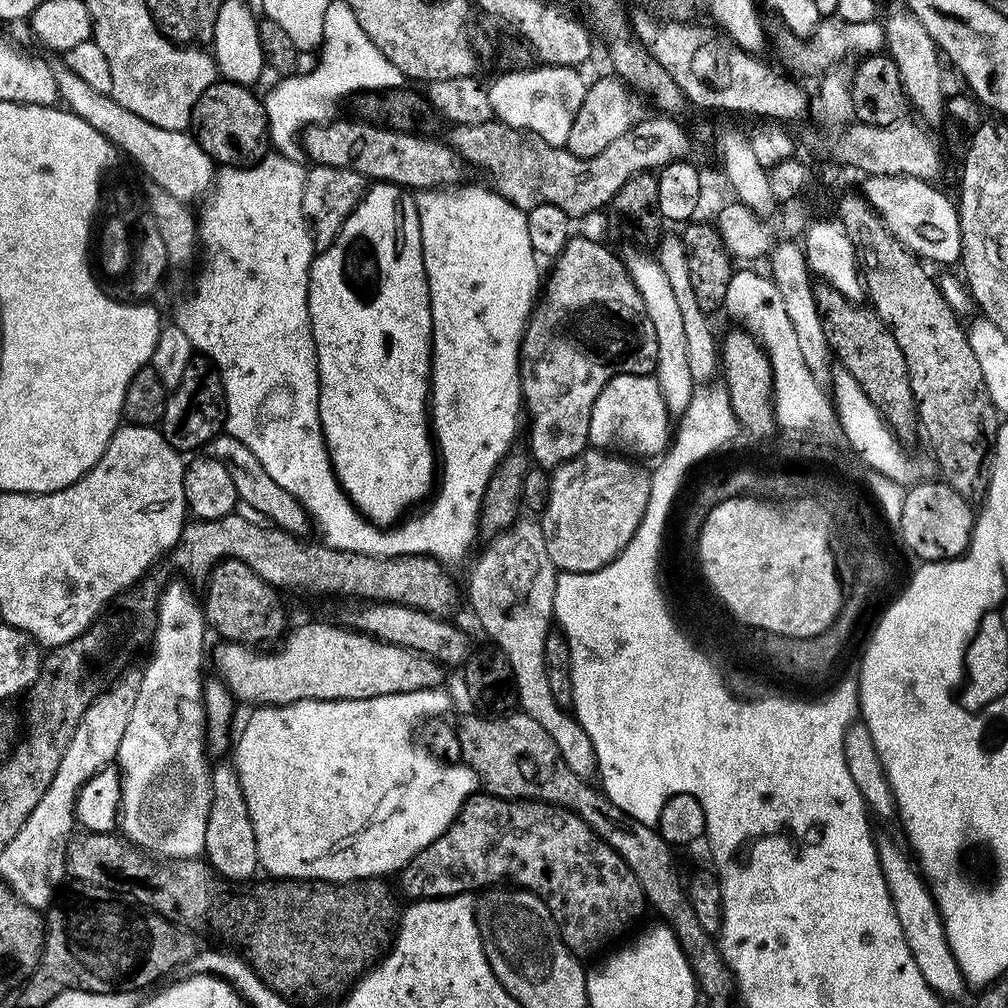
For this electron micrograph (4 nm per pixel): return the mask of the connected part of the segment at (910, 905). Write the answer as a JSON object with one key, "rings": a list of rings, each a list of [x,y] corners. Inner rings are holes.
{"rings":[[[881,839],[876,845],[882,874],[888,883],[894,914],[898,914],[898,922],[902,926],[906,946],[910,946],[910,954],[914,958],[914,962],[918,962],[918,970],[922,970],[922,978],[926,978],[926,982],[937,997],[960,996],[963,994],[964,988],[966,989],[966,981],[964,975],[960,973],[960,967],[954,954],[950,950],[950,942],[946,938],[946,930],[940,917],[940,911],[929,885],[925,883],[921,873],[914,867],[909,853],[903,847],[901,848],[892,840],[883,841]]]}

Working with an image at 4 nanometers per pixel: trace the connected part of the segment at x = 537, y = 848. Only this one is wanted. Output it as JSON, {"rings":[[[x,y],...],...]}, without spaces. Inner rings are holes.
{"rings":[[[487,794],[472,795],[452,825],[400,869],[398,879],[399,895],[403,899],[405,896],[408,902],[447,900],[450,896],[476,894],[493,886],[515,886],[532,892],[542,898],[564,944],[577,958],[599,957],[605,950],[611,949],[611,944],[623,932],[630,931],[632,923],[646,911],[642,886],[622,857],[598,834],[594,834],[582,818],[554,804],[541,804],[538,800],[503,800]]]}

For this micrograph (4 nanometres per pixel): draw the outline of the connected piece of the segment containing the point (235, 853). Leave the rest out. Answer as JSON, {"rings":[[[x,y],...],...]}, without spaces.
{"rings":[[[231,763],[212,768],[212,806],[206,824],[203,855],[211,871],[225,881],[248,880],[260,868],[258,842],[254,838],[250,810],[246,810],[246,798],[242,798],[242,782]]]}

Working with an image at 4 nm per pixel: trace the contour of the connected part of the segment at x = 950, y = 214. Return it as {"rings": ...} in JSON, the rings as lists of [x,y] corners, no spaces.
{"rings":[[[869,176],[864,180],[862,195],[872,209],[880,215],[880,220],[888,227],[890,234],[902,242],[921,261],[933,260],[936,264],[956,264],[962,250],[962,230],[960,229],[960,213],[955,199],[952,200],[944,192],[939,192],[935,183],[908,176]]]}

